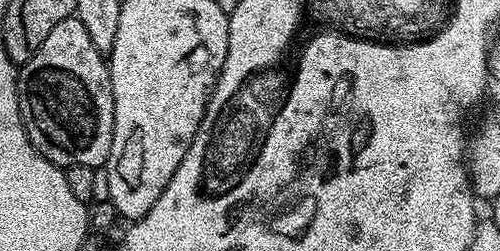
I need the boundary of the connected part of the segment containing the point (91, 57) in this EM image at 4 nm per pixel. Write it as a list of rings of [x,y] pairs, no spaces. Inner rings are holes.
[[[65,18],[60,20],[60,24],[56,24],[56,28],[52,28],[52,32],[48,32],[44,44],[40,44],[40,48],[32,56],[32,60],[21,63],[18,70],[18,103],[20,104],[20,116],[24,128],[28,132],[28,140],[32,140],[35,148],[42,153],[48,161],[54,163],[59,168],[67,166],[75,166],[76,164],[84,164],[85,166],[93,166],[95,168],[105,167],[110,149],[112,148],[112,136],[114,135],[114,93],[112,92],[112,80],[110,79],[110,67],[107,59],[98,51],[96,44],[92,44],[91,37],[84,29],[84,24],[78,18]]]

